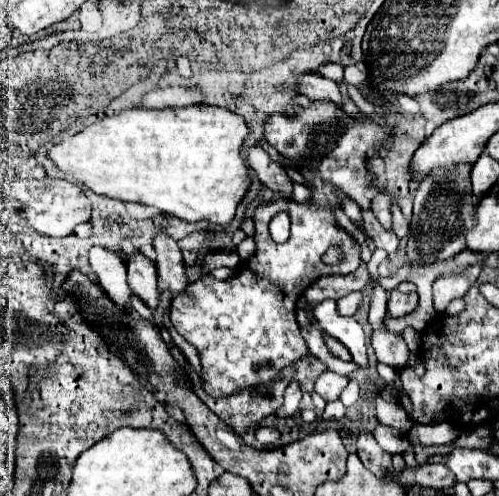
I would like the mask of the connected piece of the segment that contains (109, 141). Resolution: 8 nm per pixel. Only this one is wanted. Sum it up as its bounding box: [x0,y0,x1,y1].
[47,105,249,225]

